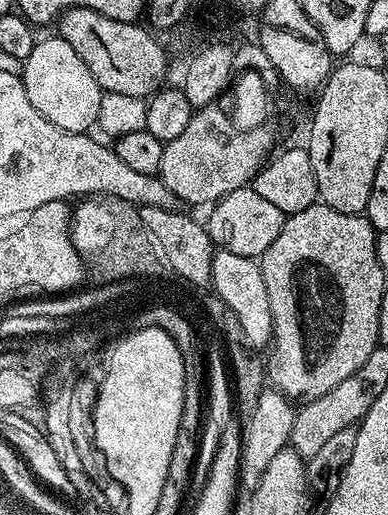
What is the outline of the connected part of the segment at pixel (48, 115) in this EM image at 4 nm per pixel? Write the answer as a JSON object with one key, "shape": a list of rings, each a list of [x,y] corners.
{"shape":[[[58,37],[40,38],[33,53],[29,53],[29,57],[22,62],[21,78],[25,93],[41,117],[66,131],[87,133],[92,130],[90,127],[98,124],[103,90],[97,85],[93,73],[89,73],[85,61],[81,61],[81,57],[77,57],[76,51],[70,47],[69,41]]]}

